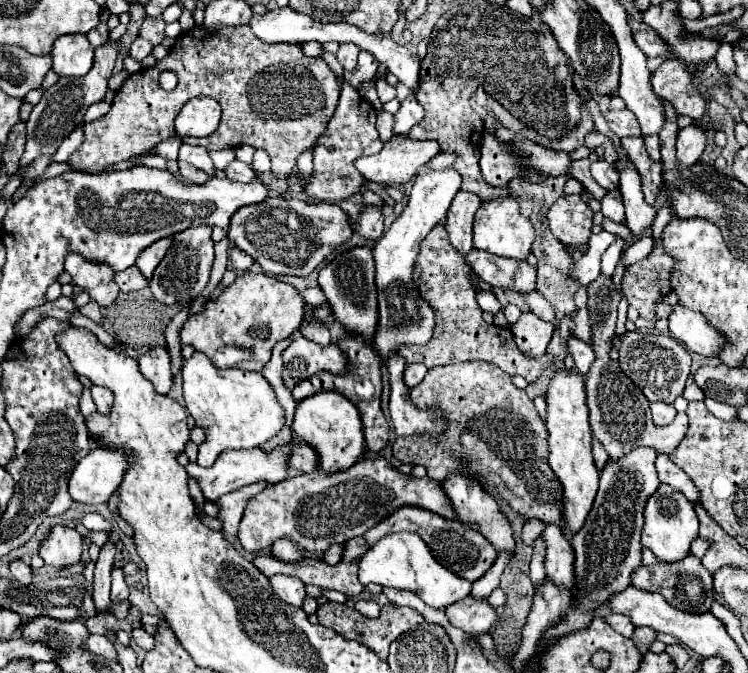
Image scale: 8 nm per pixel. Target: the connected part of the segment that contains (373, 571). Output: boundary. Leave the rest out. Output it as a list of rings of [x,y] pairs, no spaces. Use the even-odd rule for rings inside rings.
[[[396,532],[382,540],[378,540],[360,560],[360,572],[358,572],[360,584],[376,582],[380,586],[392,586],[398,590],[414,592],[424,600],[424,604],[432,608],[446,608],[470,594],[472,582],[456,576],[438,560],[434,560],[430,548],[424,544],[424,540],[418,534],[412,532]]]

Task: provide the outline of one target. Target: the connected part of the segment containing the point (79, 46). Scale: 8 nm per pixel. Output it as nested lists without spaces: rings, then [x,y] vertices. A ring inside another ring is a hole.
[[[64,34],[54,40],[50,56],[58,76],[84,76],[92,68],[94,48],[84,34]]]

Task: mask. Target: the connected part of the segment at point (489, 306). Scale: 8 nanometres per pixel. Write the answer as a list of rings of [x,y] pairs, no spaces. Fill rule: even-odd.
[[[480,290],[477,292],[476,299],[478,306],[480,306],[484,312],[496,314],[496,312],[502,308],[499,300],[492,292]]]

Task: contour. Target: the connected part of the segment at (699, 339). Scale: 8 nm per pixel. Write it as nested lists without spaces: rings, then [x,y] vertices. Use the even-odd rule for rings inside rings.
[[[682,304],[674,306],[672,316],[668,318],[670,332],[676,340],[680,340],[688,352],[696,352],[700,356],[718,358],[720,350],[726,346],[726,338],[718,334],[714,326],[706,322],[700,312],[688,310]]]

